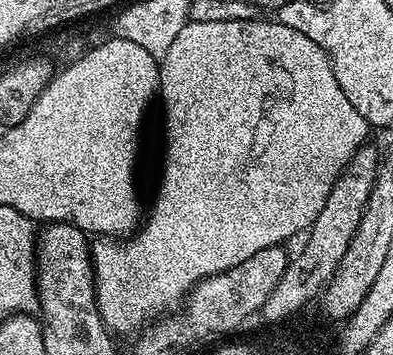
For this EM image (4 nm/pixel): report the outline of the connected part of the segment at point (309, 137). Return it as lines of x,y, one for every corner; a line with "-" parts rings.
258,18
189,21
180,29
180,34
176,36
167,54
160,59
158,94
160,102
162,98
162,126
166,129
167,142
166,151
162,154
162,179
158,182
154,203
148,206
144,221
129,236
121,240
106,236
95,241
92,246
94,297
98,304
98,315
101,316
106,329
115,335
137,335
155,320
169,315
194,289
194,285
209,274
219,274
248,260
248,256
256,256
256,252
264,248
286,244
289,238
309,231
316,216
320,216
320,208
324,208
336,180
342,174
342,169
350,162
350,158
359,147
367,141
368,127
364,116
360,116
360,112
352,108
348,96
344,96
344,88
340,88
332,72
332,64
320,48
320,44
312,44
312,40
308,40
304,32
296,32
296,28
288,28
273,20
262,21

